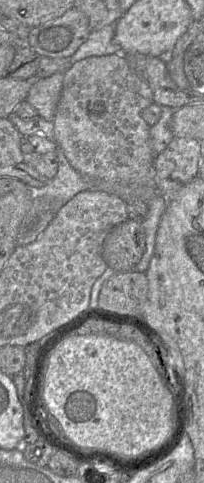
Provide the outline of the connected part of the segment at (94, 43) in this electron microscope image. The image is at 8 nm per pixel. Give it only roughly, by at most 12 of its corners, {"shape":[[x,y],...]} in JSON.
{"shape":[[115,24],[92,31],[69,57],[87,57],[121,53],[115,42]]}

